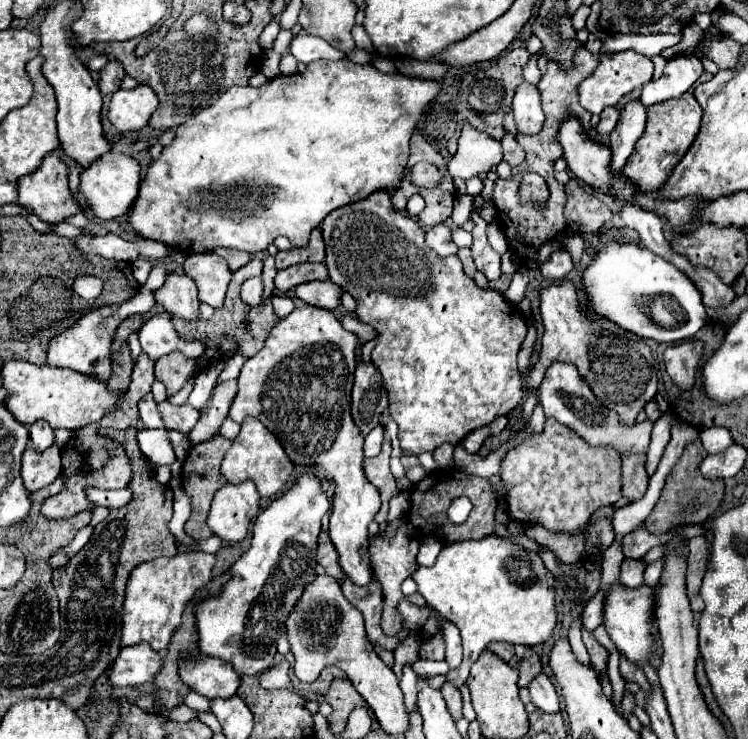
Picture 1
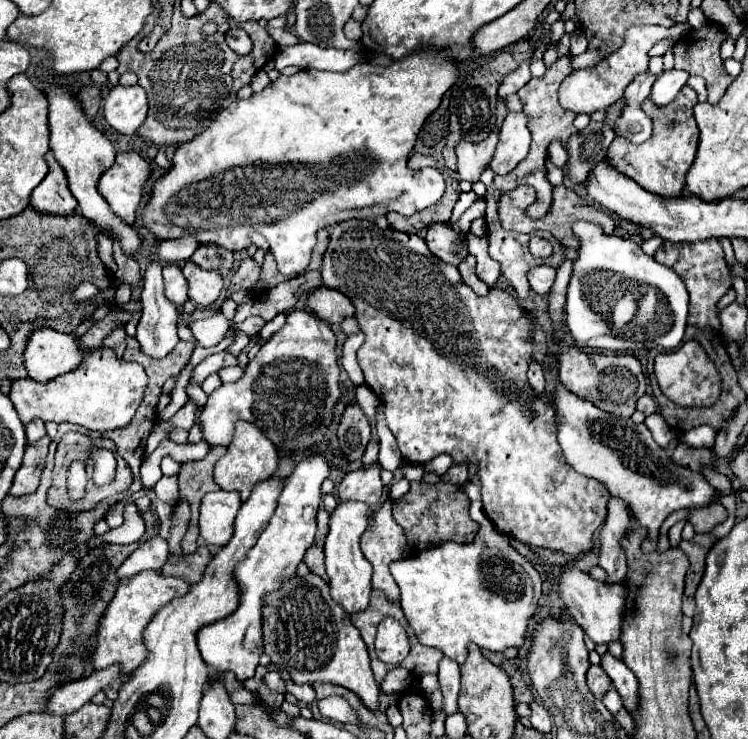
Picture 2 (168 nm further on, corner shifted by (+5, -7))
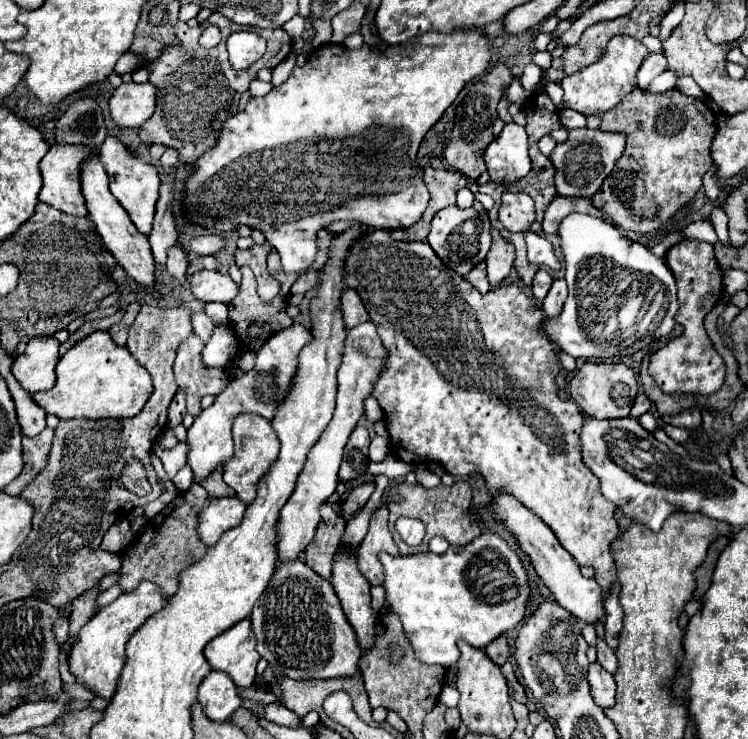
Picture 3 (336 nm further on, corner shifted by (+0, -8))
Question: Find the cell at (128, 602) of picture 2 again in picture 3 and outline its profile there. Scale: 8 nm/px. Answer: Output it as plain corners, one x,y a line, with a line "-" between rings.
145,580
133,592
125,592
113,604
101,608
79,632
79,642
75,642
75,646
69,654
71,674
75,674
77,680
81,680
89,688
93,688
95,696
111,700
111,696
117,690
121,670
127,662
127,654
125,654
127,640
149,616
159,612
167,604
167,600
169,598
159,590
159,586
155,582

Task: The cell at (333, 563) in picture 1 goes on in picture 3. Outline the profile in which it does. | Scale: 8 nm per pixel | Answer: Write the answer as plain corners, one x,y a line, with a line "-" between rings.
325,502
321,506
321,524
317,528
317,536
315,540
307,546
307,554
305,554
305,562
323,578
331,578
331,560
333,554
341,542
341,536
345,532
345,518
335,512
335,508

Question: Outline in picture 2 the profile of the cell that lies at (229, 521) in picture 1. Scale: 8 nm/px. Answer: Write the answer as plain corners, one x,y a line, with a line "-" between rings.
236,491
206,493
200,507
200,535
210,545
226,545
234,533
234,519
242,501

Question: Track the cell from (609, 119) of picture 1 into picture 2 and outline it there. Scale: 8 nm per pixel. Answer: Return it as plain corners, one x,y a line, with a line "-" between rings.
594,123
574,133
566,143
568,153
568,179
576,185
584,185
594,167
606,159
606,151
614,141
614,131
606,123

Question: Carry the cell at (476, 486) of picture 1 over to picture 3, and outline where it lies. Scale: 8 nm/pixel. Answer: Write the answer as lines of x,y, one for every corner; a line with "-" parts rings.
459,480
453,486
437,486
437,488
423,488
421,484
407,484
407,482
403,482
403,484
393,488
393,494
403,496
403,502
387,504
390,512
388,519
389,530
393,534
395,544
399,546
399,550
401,550
403,542
401,542
401,536
397,534
397,530
395,530
395,520
397,518
407,514
407,518
417,518
427,528
427,534
425,534
423,542
419,546
415,546
415,548
403,550
401,554
427,552
427,542
433,536
437,536
437,534
443,536
451,546
465,546
465,544
469,544
471,540
475,540
481,534
479,520
471,516
471,484
465,482
465,480

